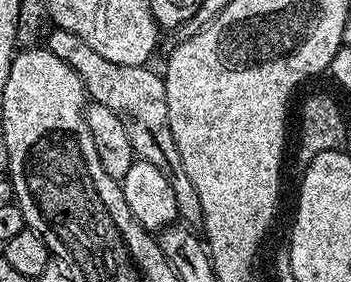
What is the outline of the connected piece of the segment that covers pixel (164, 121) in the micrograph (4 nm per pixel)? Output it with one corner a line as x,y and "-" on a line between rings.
53,28
48,34
47,48
55,56
59,56
59,60
75,68
75,72
85,84
88,97
94,103
111,108
111,112
115,112
115,116
123,120
123,128
127,128
127,136
133,145
134,155
137,158
146,158
151,164
155,164
155,168
159,168
159,172
163,172
163,176
167,176
167,184
171,184
171,192
175,192
178,215
186,223
200,223
199,192
195,192
195,184
191,184
187,172
183,172
183,160
179,160
179,148
175,148
175,136
171,136
164,77
158,71
156,74
155,71
149,70
148,65
115,64
107,60
107,56
99,56
99,52
95,52
95,48
87,44
87,40
79,40
75,32

